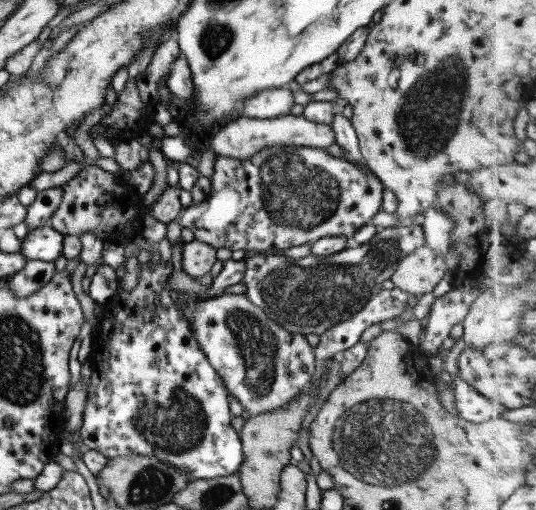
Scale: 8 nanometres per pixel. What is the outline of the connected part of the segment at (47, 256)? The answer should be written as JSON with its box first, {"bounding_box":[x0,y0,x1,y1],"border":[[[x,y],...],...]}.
{"bounding_box":[19,226,63,262],"border":[[[49,226],[35,228],[25,233],[21,238],[19,253],[25,260],[41,260],[54,262],[62,254],[63,235]]]}

